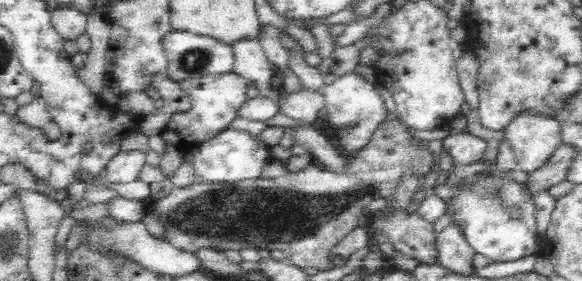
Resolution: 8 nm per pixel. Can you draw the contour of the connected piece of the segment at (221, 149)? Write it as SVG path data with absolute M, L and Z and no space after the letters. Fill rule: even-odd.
M226 129L192 149L190 158L193 169L201 181L232 183L248 178L260 178L264 166L272 159L269 148L258 138L244 131Z

